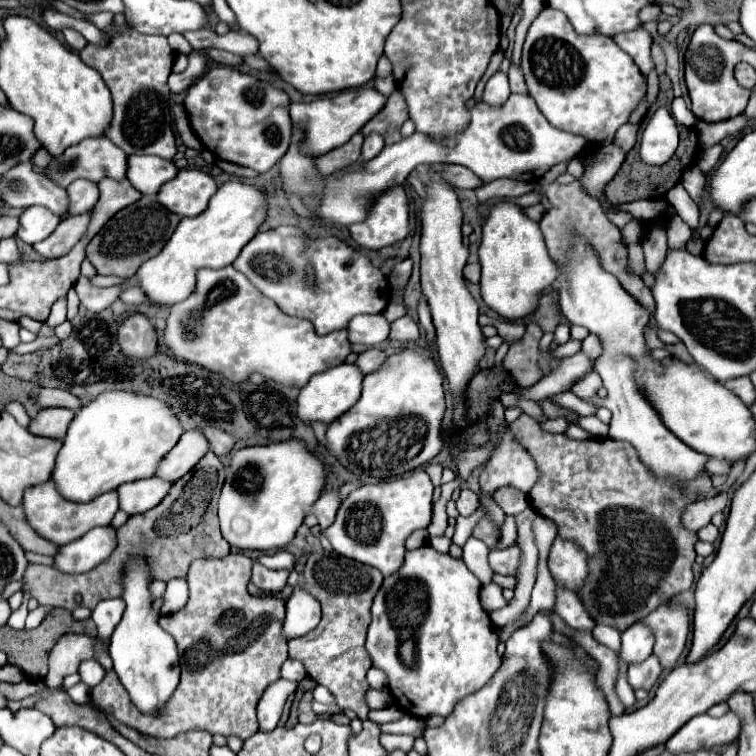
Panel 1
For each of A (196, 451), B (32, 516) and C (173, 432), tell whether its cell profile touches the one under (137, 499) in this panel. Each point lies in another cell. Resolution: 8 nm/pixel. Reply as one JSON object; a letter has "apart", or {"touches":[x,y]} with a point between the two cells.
{"A":{"touches":[162,479]},"B":{"touches":[117,499]},"C":{"touches":[133,481]}}

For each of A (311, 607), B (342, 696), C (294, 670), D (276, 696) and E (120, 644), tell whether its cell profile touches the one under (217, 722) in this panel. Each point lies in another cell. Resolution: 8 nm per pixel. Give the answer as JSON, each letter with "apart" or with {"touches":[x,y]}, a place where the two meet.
{"A":{"touches":[282,623]},"B":{"touches":[287,648]},"C":{"touches":[282,666]},"D":{"touches":[258,703]},"E":{"touches":[176,686]}}

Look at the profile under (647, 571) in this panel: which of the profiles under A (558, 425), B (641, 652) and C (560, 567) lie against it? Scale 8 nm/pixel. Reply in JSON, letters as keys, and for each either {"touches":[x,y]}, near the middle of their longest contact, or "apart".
{"A":{"touches":[549,431]},"B":{"touches":[630,626]},"C":{"touches":[583,554]}}

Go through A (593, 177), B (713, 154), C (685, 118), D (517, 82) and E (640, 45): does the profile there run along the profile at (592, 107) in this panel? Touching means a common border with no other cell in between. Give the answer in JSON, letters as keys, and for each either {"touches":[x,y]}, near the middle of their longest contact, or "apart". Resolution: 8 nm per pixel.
{"A":{"touches":[604,145]},"B":"apart","C":"apart","D":{"touches":[524,78]},"E":{"touches":[629,55]}}

